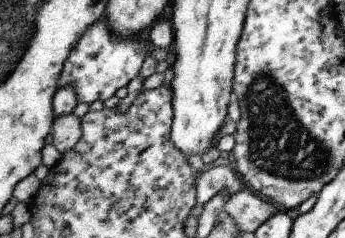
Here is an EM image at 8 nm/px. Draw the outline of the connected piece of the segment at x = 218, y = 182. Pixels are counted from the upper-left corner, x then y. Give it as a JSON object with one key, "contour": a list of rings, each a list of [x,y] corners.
{"contour":[[[215,166],[202,173],[196,181],[197,197],[196,206],[191,210],[193,216],[200,217],[205,204],[220,191],[226,191],[229,196],[240,192],[245,186],[242,184],[234,168]]]}

